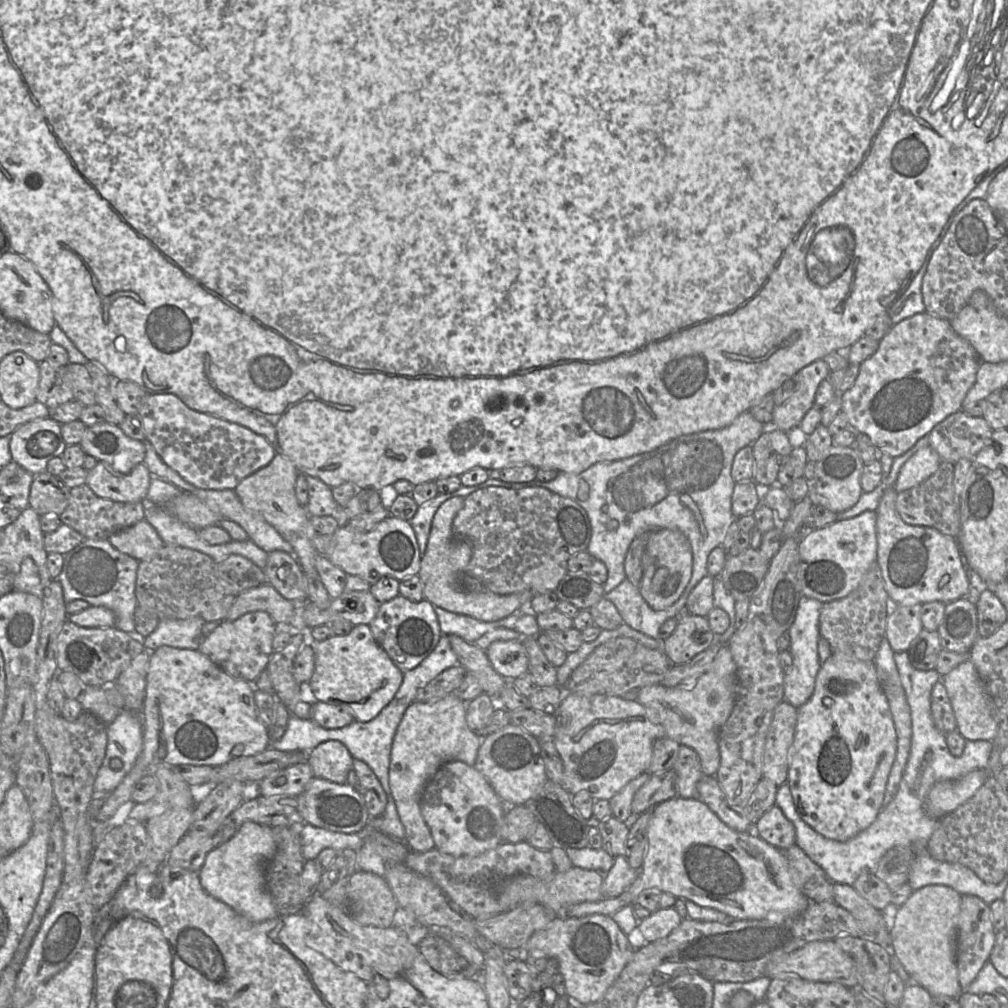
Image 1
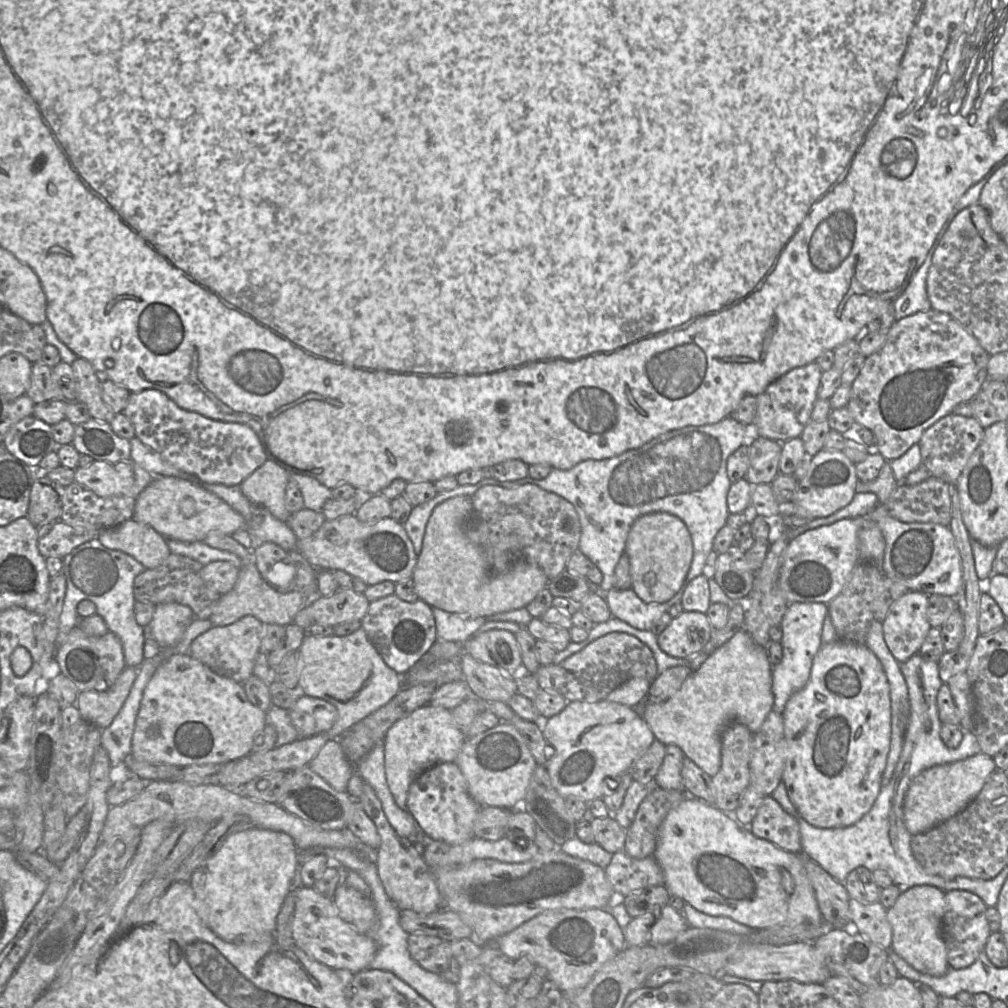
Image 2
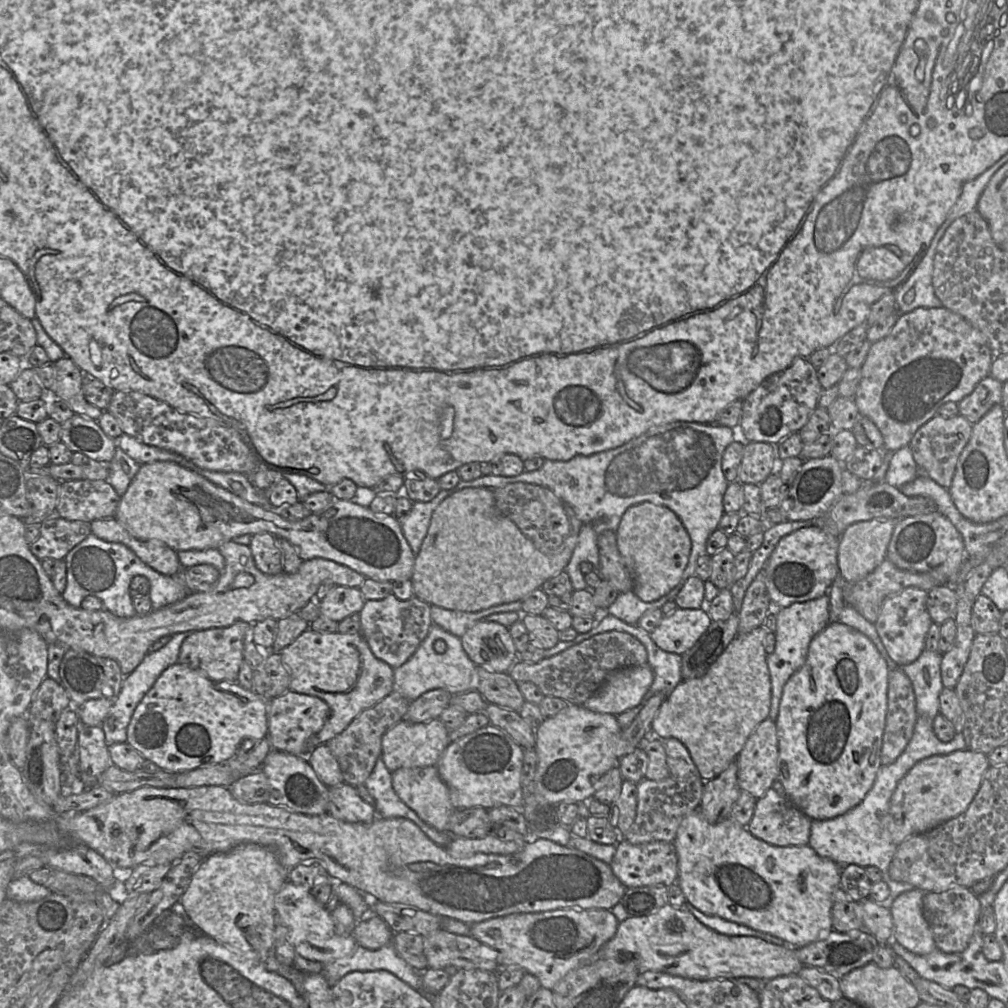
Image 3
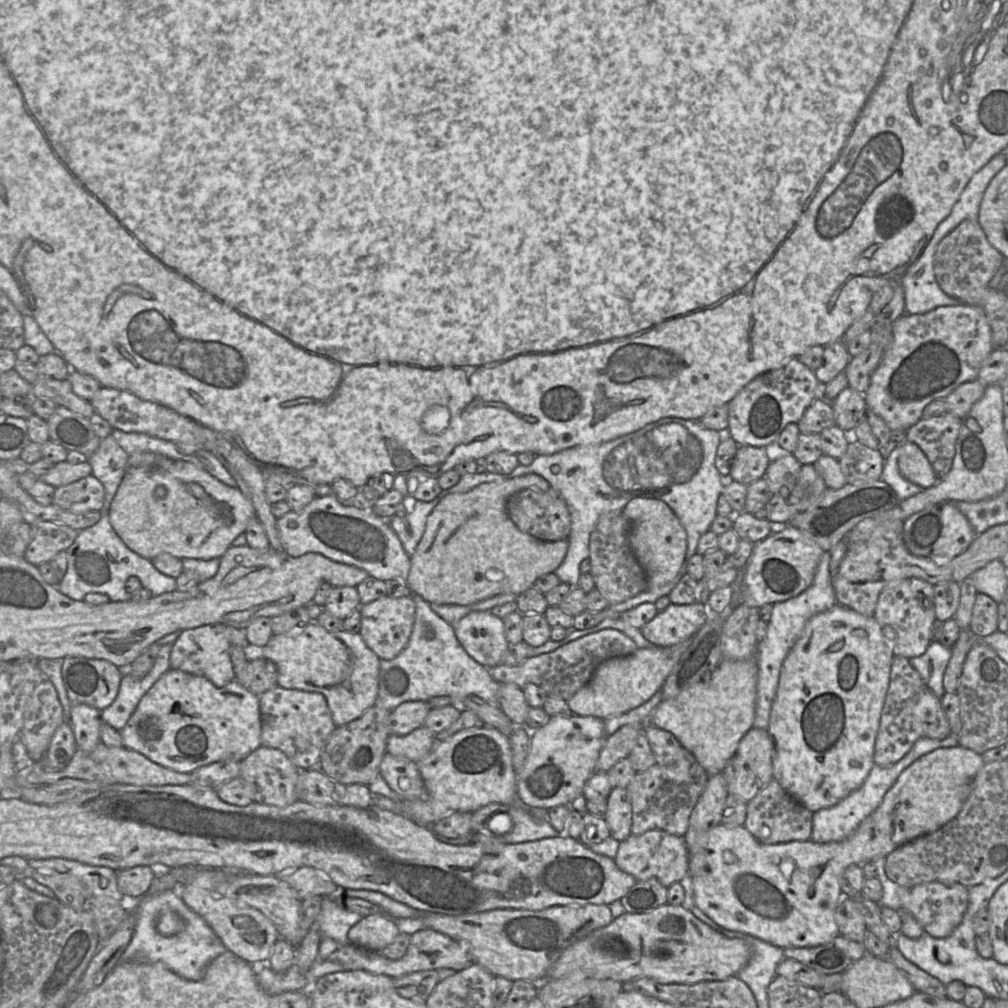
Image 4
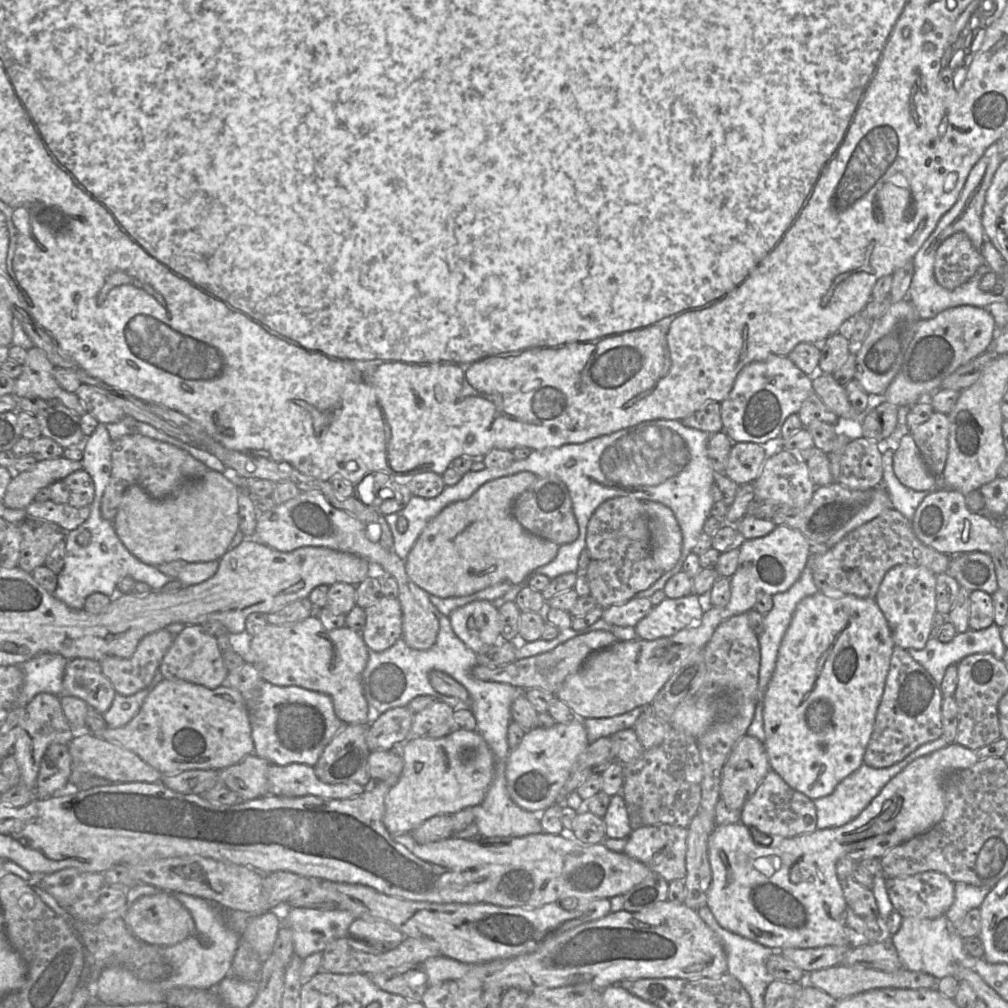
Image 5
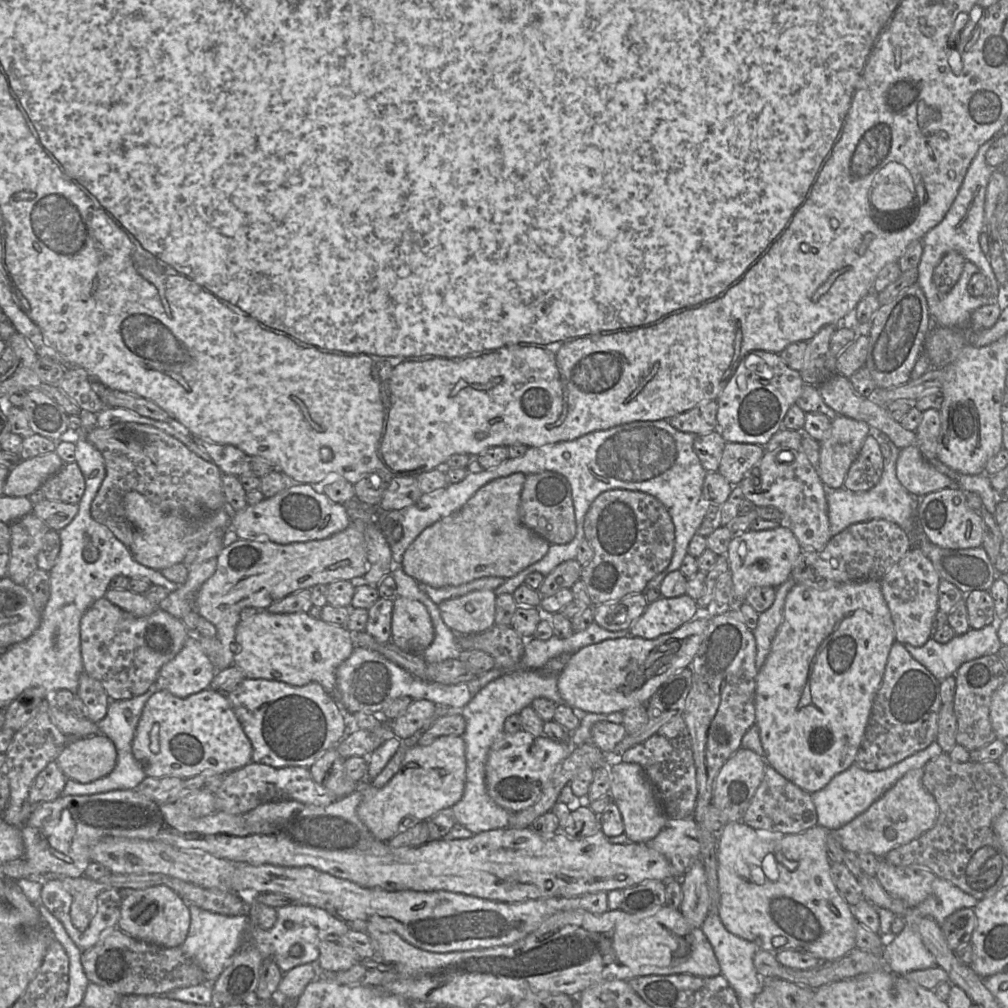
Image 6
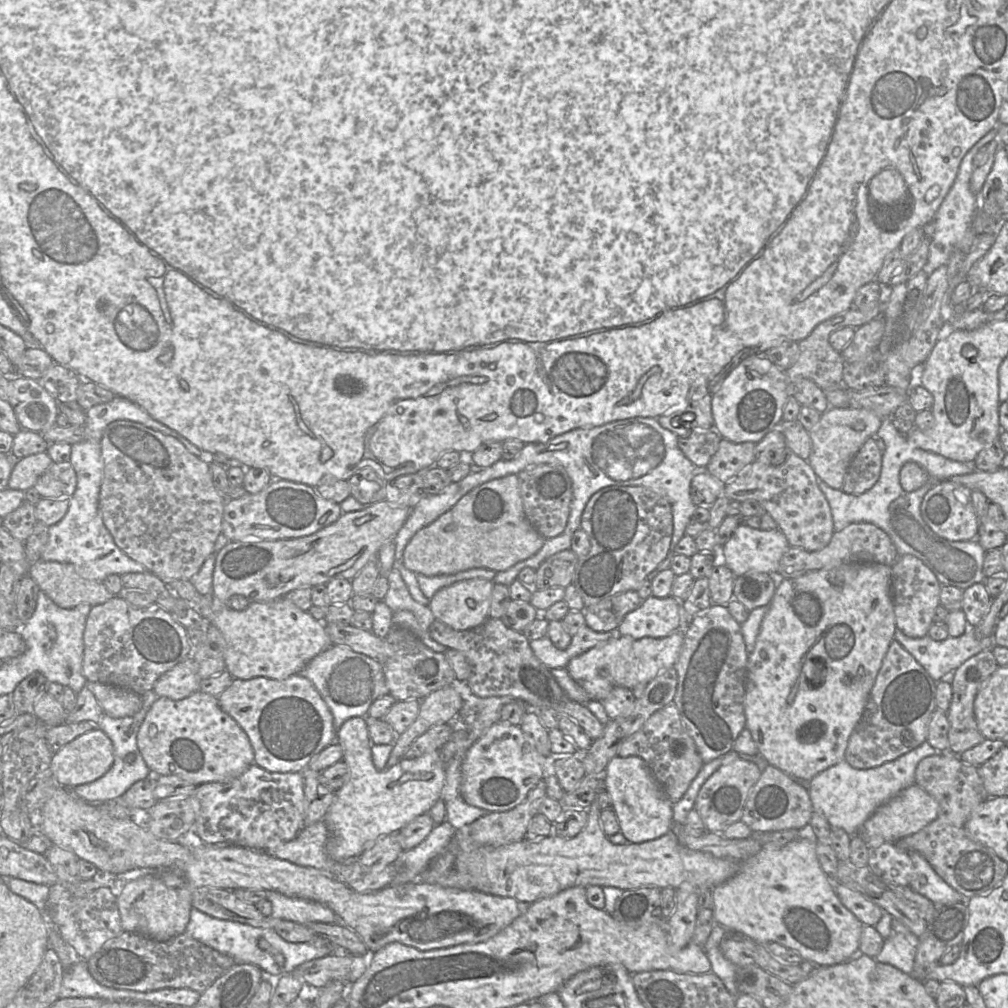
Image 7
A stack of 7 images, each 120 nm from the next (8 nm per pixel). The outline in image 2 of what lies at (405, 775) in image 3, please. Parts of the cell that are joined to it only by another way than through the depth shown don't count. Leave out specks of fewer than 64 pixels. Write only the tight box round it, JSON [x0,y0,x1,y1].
[407,762,480,844]

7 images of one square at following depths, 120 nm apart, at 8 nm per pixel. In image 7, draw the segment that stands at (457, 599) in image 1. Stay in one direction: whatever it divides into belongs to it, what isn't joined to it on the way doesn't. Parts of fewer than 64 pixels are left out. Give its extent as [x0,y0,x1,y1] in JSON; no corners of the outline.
[401,474,545,577]

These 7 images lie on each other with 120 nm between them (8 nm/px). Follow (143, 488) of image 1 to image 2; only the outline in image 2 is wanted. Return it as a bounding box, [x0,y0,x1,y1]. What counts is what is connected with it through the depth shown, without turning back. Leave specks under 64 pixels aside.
[74,460,134,497]

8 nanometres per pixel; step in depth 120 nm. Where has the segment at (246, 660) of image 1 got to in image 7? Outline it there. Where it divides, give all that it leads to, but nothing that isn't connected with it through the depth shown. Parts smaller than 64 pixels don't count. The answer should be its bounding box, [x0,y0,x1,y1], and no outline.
[153,656,201,700]

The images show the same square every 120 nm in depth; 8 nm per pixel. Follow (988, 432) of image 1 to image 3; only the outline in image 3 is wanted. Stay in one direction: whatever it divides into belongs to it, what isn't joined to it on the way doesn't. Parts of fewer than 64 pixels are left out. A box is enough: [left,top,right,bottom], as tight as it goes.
[909,414,972,489]

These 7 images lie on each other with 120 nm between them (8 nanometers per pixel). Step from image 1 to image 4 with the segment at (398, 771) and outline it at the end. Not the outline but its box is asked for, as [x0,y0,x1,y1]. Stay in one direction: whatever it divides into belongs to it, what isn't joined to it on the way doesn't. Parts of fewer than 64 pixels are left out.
[386,726,436,762]

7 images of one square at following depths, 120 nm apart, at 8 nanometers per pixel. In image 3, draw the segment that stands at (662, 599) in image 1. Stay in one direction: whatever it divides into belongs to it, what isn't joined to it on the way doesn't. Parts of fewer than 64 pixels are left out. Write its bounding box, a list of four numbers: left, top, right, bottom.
[616,502,691,602]

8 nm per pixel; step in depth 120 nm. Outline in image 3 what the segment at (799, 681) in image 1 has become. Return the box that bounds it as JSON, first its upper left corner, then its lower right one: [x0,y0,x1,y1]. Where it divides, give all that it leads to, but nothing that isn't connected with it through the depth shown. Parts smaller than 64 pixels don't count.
[767,594,830,721]

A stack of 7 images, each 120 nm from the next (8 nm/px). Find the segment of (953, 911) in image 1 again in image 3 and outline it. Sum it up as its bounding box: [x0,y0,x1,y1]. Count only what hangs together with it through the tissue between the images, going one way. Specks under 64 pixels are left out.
[887,888,937,955]

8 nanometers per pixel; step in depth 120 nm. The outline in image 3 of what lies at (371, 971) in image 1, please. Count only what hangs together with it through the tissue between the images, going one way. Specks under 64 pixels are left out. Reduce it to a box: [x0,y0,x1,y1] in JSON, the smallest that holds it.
[274,881,358,964]

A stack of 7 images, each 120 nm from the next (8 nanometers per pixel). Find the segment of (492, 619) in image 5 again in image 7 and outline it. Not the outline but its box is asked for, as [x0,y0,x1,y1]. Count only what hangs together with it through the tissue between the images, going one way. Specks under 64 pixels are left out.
[429,578,493,631]

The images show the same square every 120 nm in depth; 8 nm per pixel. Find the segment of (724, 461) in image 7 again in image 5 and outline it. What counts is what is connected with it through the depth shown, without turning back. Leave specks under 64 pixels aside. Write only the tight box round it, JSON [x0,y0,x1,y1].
[725,442,772,484]

